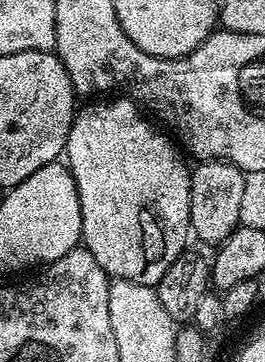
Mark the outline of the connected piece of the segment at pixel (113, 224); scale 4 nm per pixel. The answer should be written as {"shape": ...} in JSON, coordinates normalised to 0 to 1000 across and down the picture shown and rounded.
{"shape":[[[389,271],[370,282],[317,285],[328,290],[317,298],[309,290],[283,312],[283,334],[268,340],[260,381],[253,384],[245,450],[275,481],[283,511],[298,528],[298,555],[306,558],[306,624],[313,627],[306,674],[309,682],[336,691],[336,702],[351,702],[351,713],[366,713],[366,727],[381,732],[381,746],[396,746],[408,765],[589,790],[608,779],[611,760],[623,757],[638,735],[709,682],[706,652],[713,655],[721,641],[721,464],[713,453],[691,445],[694,423],[668,406],[664,390],[611,351],[574,340],[528,290],[491,271],[419,273],[434,271]]]}

